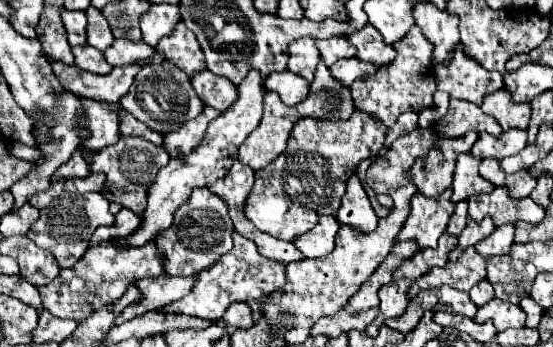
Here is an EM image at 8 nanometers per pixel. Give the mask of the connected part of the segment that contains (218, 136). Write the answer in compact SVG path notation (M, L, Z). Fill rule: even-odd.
M250 71L250 75L246 75L246 79L238 87L238 99L234 101L234 105L210 123L202 143L192 153L182 157L172 157L166 167L160 167L154 183L148 187L148 207L144 211L144 219L138 231L128 235L126 239L114 239L114 243L122 243L122 247L140 247L148 243L160 231L170 227L174 211L182 203L186 203L194 187L208 187L218 179L222 179L222 175L226 175L226 171L230 171L232 163L236 161L238 147L258 127L262 119L262 99L264 99L262 79L258 71Z

